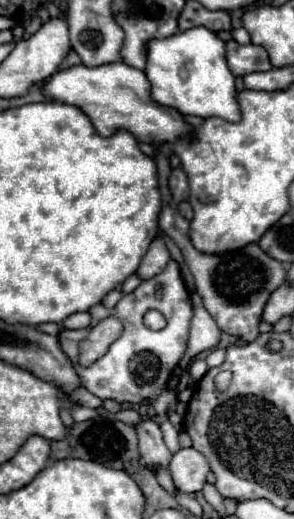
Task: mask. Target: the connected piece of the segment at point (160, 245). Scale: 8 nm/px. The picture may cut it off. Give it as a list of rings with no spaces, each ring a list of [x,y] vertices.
[[[156,237],[156,239],[152,241],[148,253],[142,257],[142,263],[140,263],[136,275],[138,275],[142,281],[146,281],[146,279],[162,273],[162,269],[164,269],[166,263],[168,263],[168,259],[170,259],[170,253],[168,253],[164,241],[162,241],[160,237]]]

